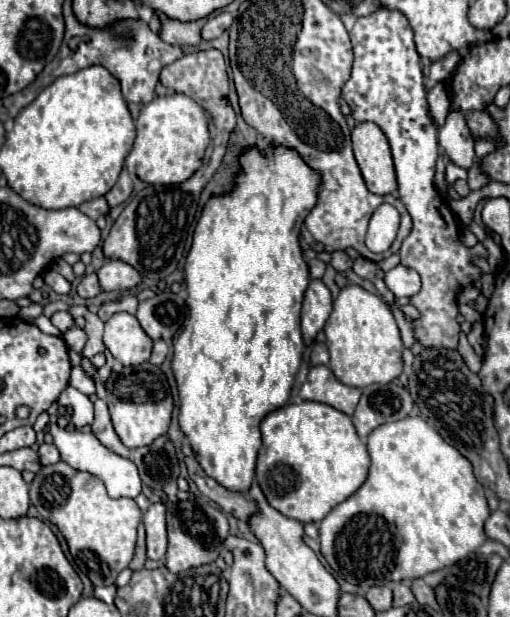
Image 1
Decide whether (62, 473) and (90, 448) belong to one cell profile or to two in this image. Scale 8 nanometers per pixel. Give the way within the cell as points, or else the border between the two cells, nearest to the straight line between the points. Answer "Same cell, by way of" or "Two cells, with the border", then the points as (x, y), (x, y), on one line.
Two cells, with the border (60, 461), (66, 462), (71, 468), (90, 472), (97, 476), (97, 478), (100, 478), (111, 498), (127, 497), (135, 499)

